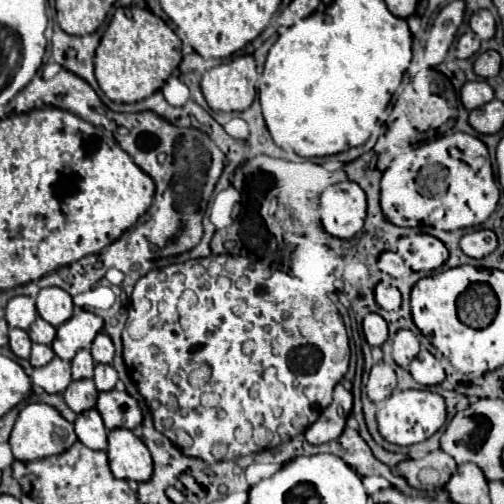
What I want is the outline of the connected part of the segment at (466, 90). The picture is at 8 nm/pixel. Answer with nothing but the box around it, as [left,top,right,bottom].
[460,80,494,110]

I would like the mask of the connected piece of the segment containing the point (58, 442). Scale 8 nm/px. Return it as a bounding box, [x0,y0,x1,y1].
[10,404,76,462]

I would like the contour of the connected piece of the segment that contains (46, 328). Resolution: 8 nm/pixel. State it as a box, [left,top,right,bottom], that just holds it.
[28,318,54,344]

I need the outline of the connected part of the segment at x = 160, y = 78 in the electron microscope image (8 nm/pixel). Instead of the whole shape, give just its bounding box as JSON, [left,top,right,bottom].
[96,8,182,104]

